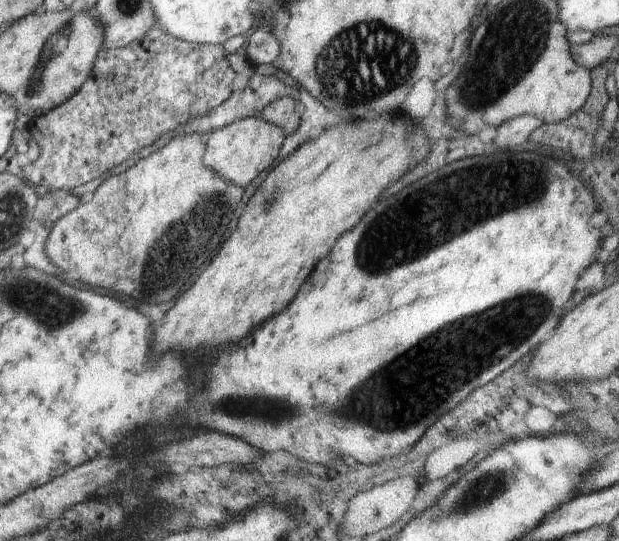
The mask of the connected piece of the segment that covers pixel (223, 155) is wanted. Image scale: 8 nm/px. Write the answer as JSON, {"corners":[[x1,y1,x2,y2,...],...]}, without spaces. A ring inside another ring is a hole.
{"corners":[[262,117,236,119,232,124,220,127,206,136,202,164,226,180,246,188,262,170,270,168,280,152,286,135,284,132,282,127]]}

